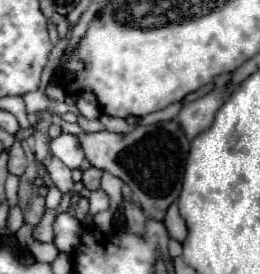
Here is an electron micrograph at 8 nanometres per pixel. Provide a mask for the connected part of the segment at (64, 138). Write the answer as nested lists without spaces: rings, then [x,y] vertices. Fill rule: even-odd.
[[[62,133],[60,137],[52,139],[50,149],[52,149],[52,155],[58,157],[58,159],[60,159],[66,167],[70,167],[70,169],[80,169],[80,167],[86,163],[84,151],[82,151],[80,141],[78,141],[76,135]]]

